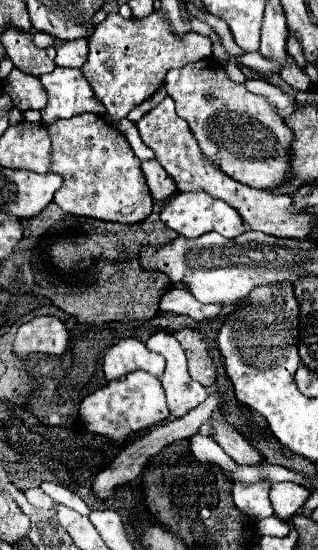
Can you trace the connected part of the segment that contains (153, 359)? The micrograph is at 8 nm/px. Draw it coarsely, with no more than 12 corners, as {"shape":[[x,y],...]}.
{"shape":[[135,338],[103,358],[107,380],[145,370],[161,378],[165,358]]}

